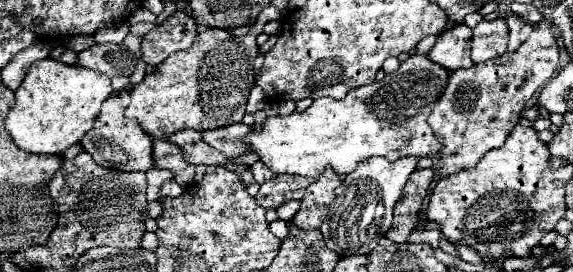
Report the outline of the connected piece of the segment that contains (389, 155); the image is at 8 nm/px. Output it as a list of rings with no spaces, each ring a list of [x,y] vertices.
[[[411,54],[407,60],[401,62],[397,72],[385,74],[381,82],[355,88],[343,100],[317,98],[303,112],[267,118],[261,128],[253,126],[243,142],[249,146],[249,152],[257,154],[259,160],[275,174],[287,172],[311,178],[321,176],[321,170],[325,170],[327,166],[331,166],[337,174],[349,174],[353,172],[353,168],[357,168],[359,162],[371,156],[383,156],[387,160],[397,160],[399,156],[435,156],[441,150],[441,144],[433,136],[433,130],[427,124],[427,116],[433,110],[433,104],[443,94],[449,74],[449,70],[433,64],[427,56]]]

